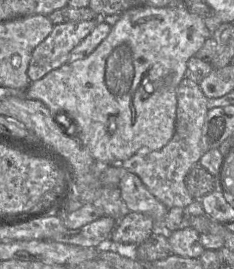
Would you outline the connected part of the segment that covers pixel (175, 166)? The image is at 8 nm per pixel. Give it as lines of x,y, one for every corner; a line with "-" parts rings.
185,76
178,85
176,97
176,124
171,140
159,150
141,150
120,163
124,169
137,175
151,194
168,209
185,208
194,201
187,190
185,177
203,154
201,149
202,127
208,112
208,98
199,84
188,76

